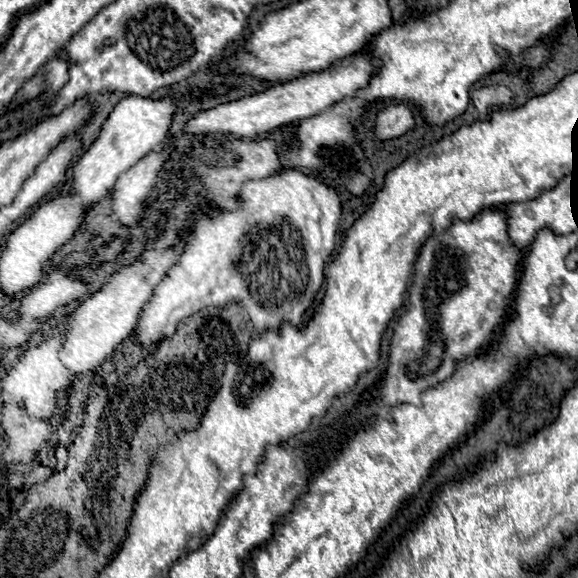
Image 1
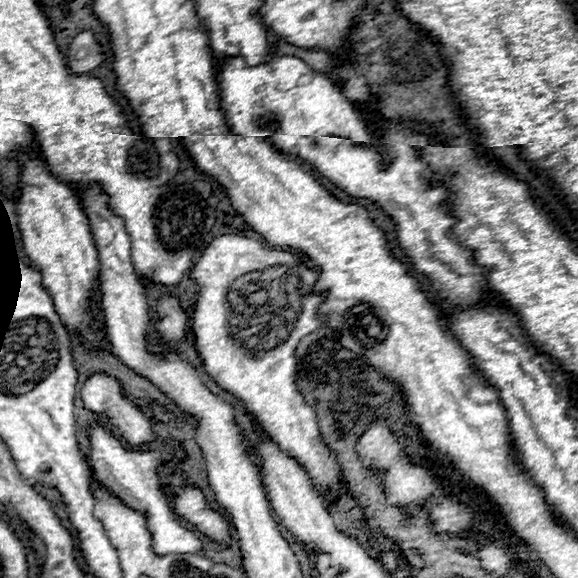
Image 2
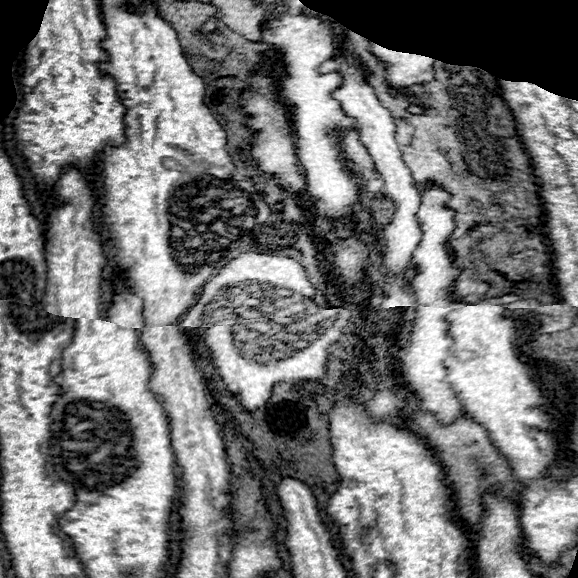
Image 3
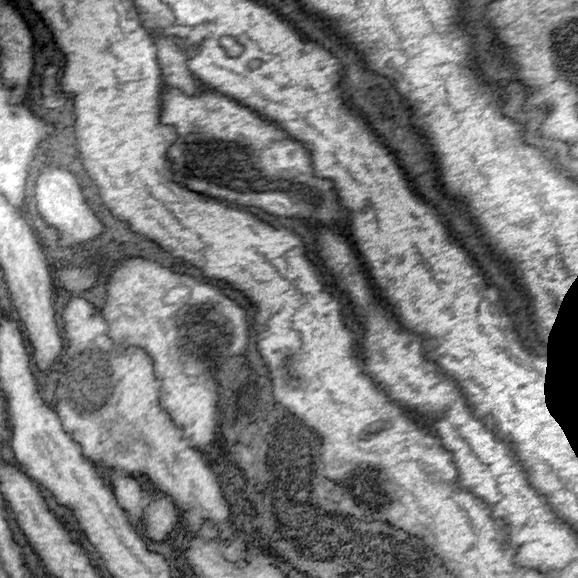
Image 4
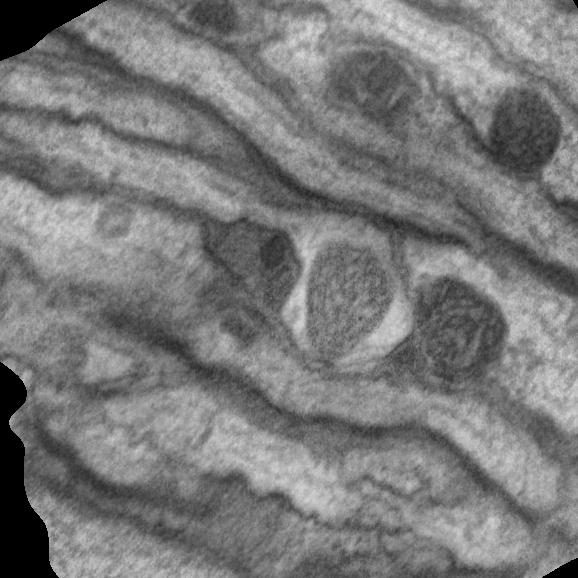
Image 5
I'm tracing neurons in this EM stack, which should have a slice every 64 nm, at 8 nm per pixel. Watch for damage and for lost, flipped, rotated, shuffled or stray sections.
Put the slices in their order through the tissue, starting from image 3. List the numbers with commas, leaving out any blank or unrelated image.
3, 5, 2, 1, 4

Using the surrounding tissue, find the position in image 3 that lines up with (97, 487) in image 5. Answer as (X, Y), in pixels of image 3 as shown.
(577, 397)

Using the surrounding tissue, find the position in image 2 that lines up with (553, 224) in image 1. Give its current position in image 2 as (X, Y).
(235, 8)

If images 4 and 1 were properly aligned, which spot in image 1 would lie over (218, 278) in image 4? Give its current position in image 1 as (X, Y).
(320, 274)

